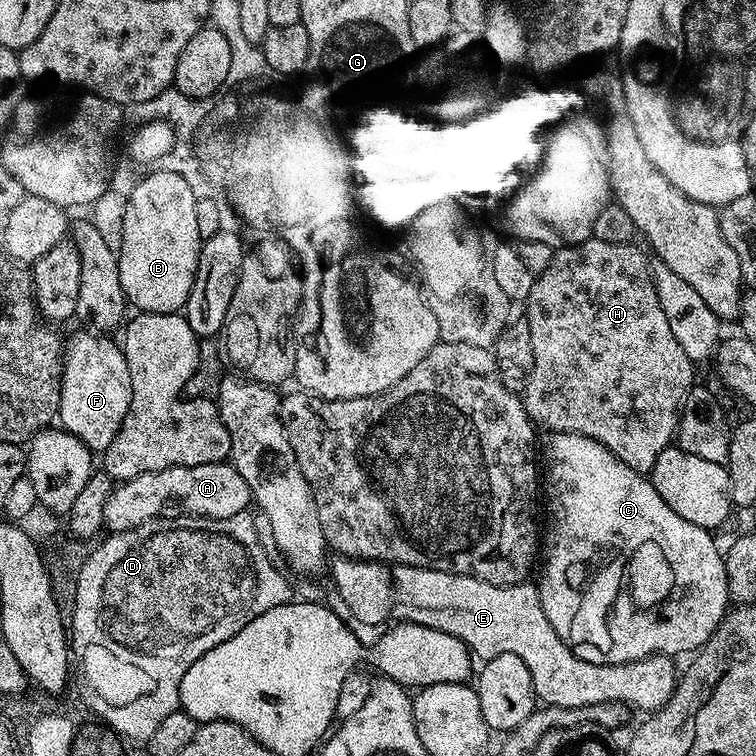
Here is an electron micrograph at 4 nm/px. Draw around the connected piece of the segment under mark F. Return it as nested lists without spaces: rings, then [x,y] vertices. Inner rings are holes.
[[[76,332],[66,340],[64,373],[60,376],[58,424],[64,431],[74,434],[74,438],[81,440],[94,454],[103,454],[110,442],[114,442],[130,410],[130,366],[126,366],[123,347],[108,337],[111,335],[88,332]]]

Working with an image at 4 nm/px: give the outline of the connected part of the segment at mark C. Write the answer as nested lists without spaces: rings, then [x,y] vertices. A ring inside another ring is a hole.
[[[554,432],[542,444],[542,460],[548,463],[548,469],[542,472],[542,488],[548,491],[548,508],[552,511],[552,529],[542,540],[542,564],[544,573],[538,579],[540,589],[540,605],[558,638],[566,642],[566,646],[578,658],[591,664],[625,664],[641,660],[647,656],[679,657],[679,652],[695,653],[715,634],[716,628],[724,621],[724,613],[729,611],[730,597],[728,595],[728,579],[722,548],[712,541],[713,533],[702,526],[694,526],[694,522],[686,522],[686,518],[678,518],[666,502],[662,502],[662,494],[654,490],[651,479],[645,473],[636,472],[626,462],[619,460],[606,446],[586,438],[582,434],[569,432]]]

